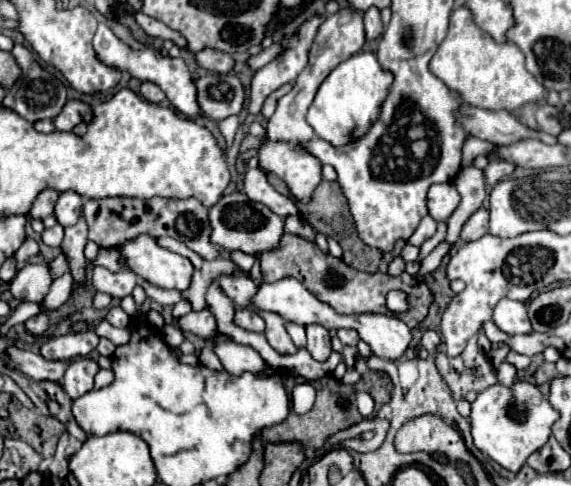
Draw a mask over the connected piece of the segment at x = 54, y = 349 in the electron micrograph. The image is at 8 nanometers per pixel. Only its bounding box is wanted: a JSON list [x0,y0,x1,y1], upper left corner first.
[40,331,98,361]

